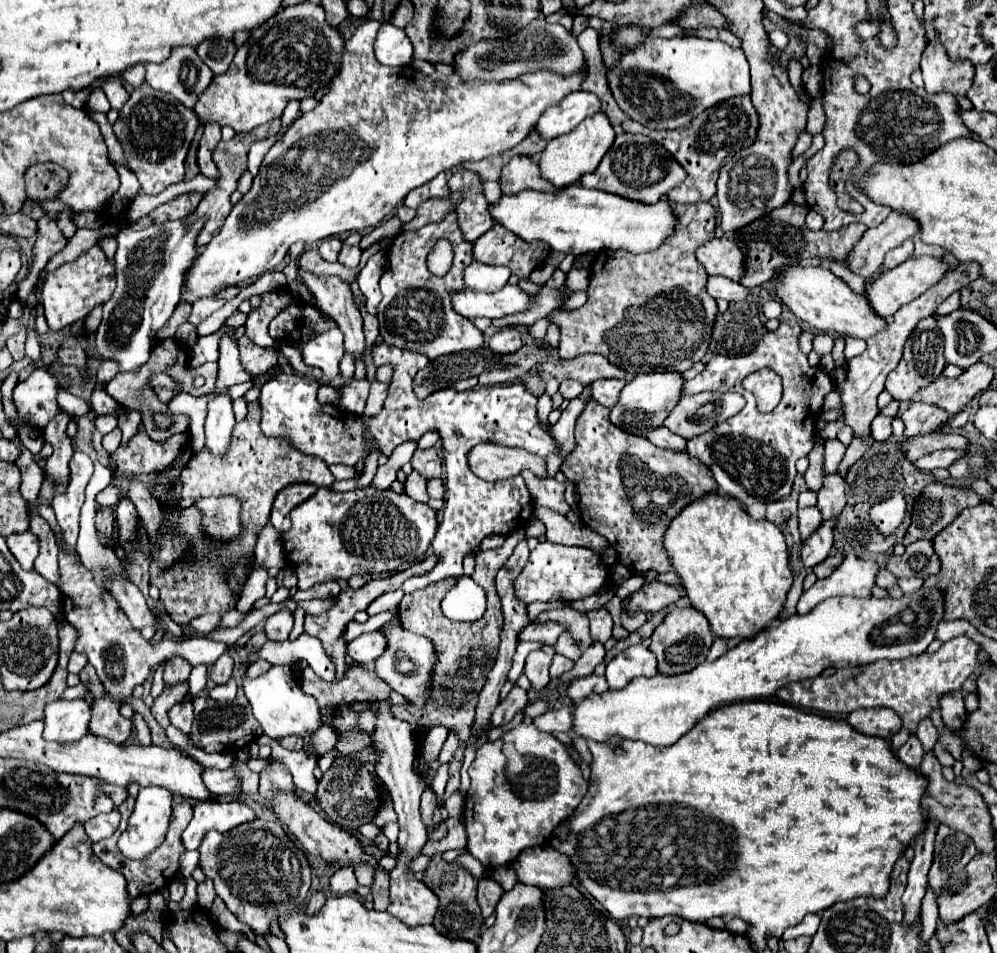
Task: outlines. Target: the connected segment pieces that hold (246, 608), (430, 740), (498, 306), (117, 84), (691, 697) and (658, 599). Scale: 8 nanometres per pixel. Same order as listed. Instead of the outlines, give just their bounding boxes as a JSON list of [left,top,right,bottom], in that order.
[[236,568,268,613],[420,727,448,763],[450,285,534,319],[102,77,130,111],[572,589,944,747],[628,583,680,615]]

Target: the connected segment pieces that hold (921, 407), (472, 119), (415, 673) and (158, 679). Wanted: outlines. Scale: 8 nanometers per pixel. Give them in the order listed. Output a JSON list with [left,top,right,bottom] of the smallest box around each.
[[902,403,950,437],[186,19,586,297],[376,627,436,707],[150,661,166,699]]

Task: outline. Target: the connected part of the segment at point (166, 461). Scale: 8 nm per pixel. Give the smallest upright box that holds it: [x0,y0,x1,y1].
[110,429,188,475]

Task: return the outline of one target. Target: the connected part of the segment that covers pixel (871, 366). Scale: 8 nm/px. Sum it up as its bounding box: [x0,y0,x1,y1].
[840,263,980,437]

